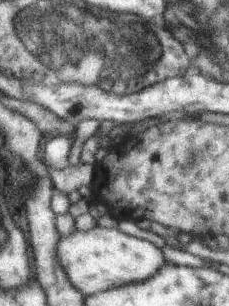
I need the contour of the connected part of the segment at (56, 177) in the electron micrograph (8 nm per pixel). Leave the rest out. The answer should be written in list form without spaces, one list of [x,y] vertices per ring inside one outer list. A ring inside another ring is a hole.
[[[79,162],[62,170],[51,169],[48,174],[52,187],[59,193],[68,194],[75,189],[84,191],[93,179],[93,165]]]

